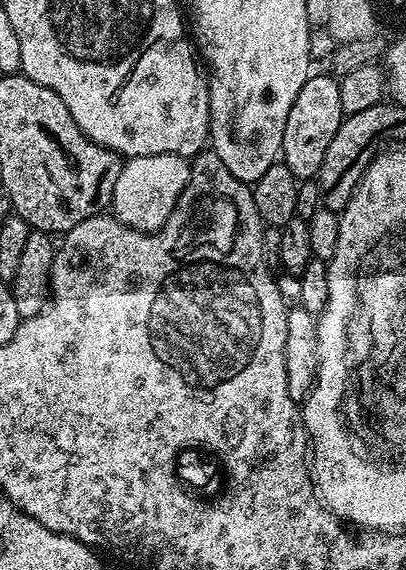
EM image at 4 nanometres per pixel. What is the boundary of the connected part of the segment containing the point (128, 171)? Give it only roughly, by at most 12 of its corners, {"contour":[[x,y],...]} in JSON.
{"contour":[[179,154],[130,156],[111,204],[136,231],[169,220],[190,180]]}

